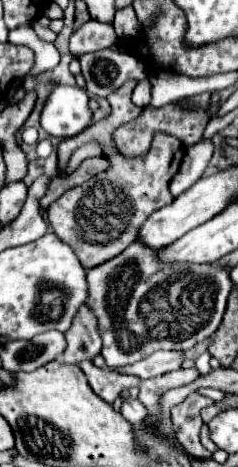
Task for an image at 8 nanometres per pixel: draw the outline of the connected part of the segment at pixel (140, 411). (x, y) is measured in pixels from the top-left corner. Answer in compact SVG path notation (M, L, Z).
M126 399L126 401L122 403L120 413L124 415L126 421L130 421L130 423L134 423L134 425L140 425L140 423L146 419L148 409L146 409L138 399Z

